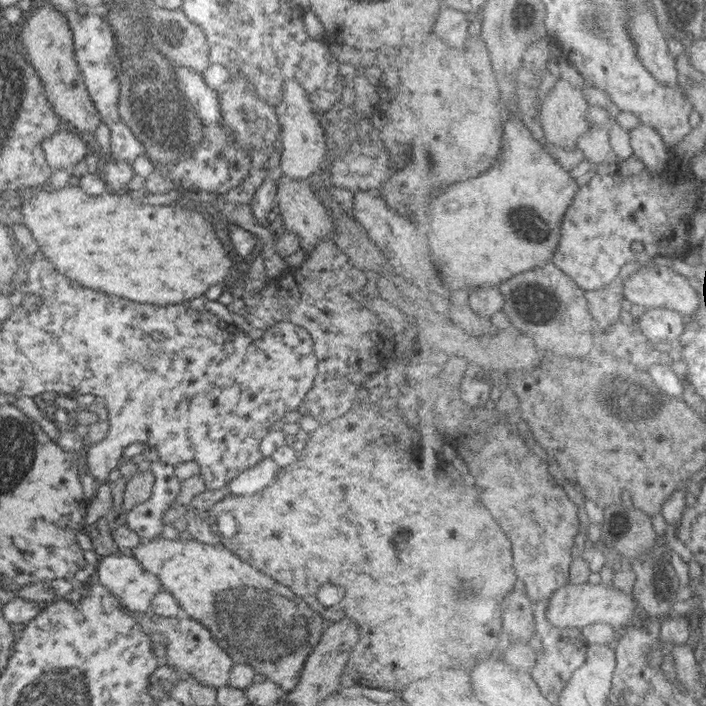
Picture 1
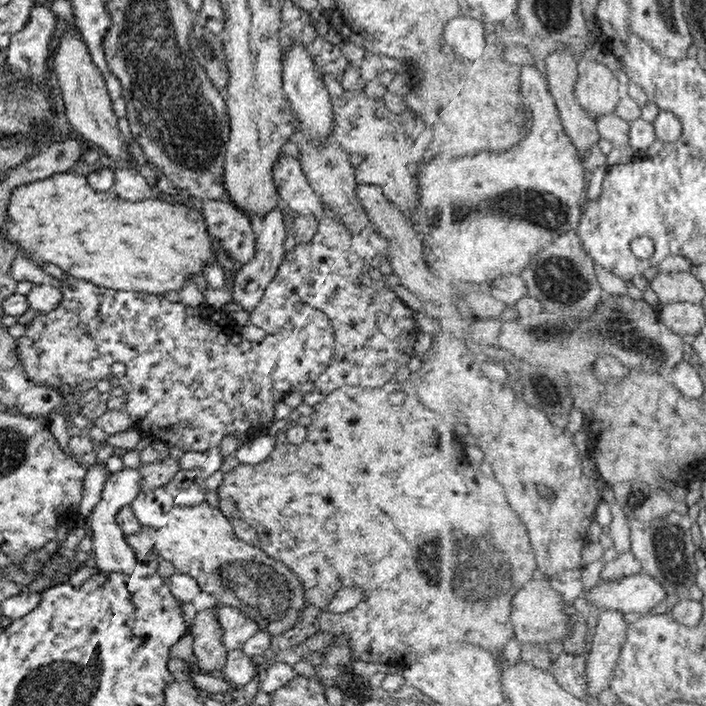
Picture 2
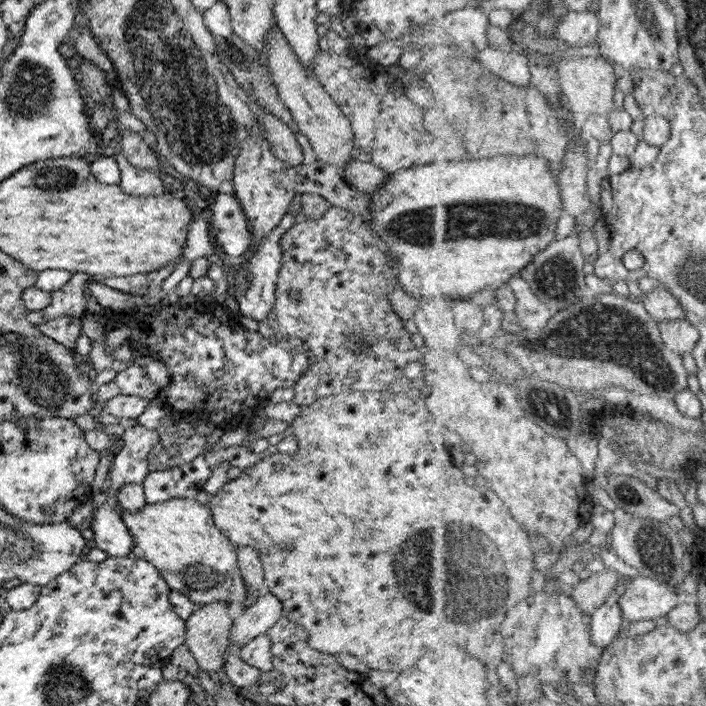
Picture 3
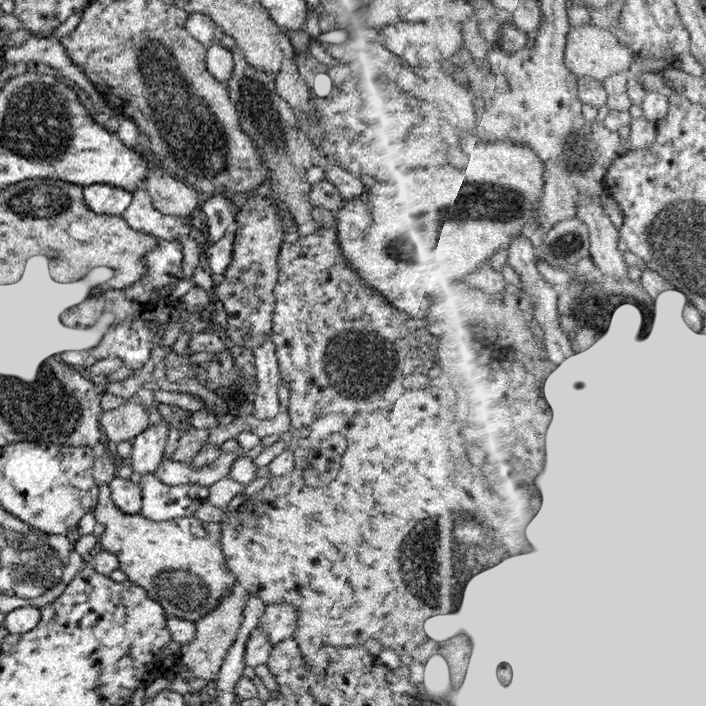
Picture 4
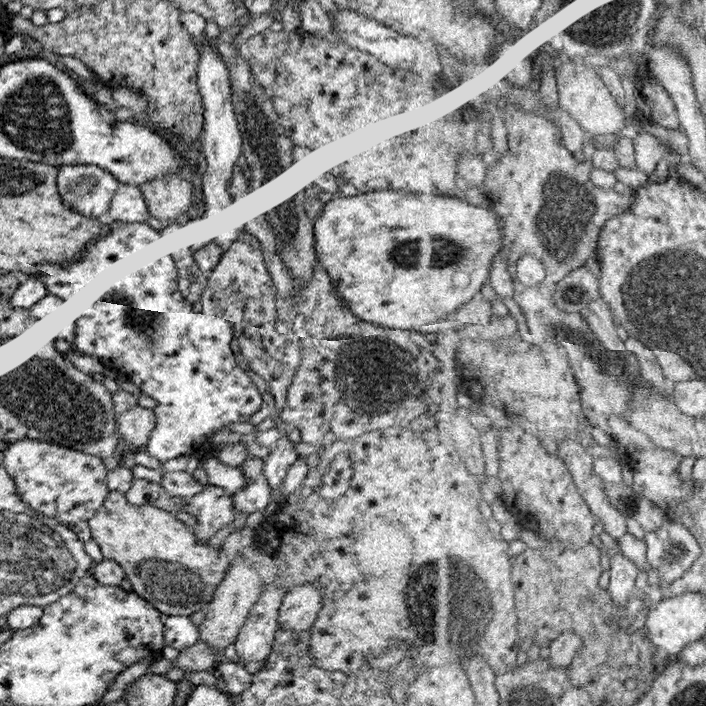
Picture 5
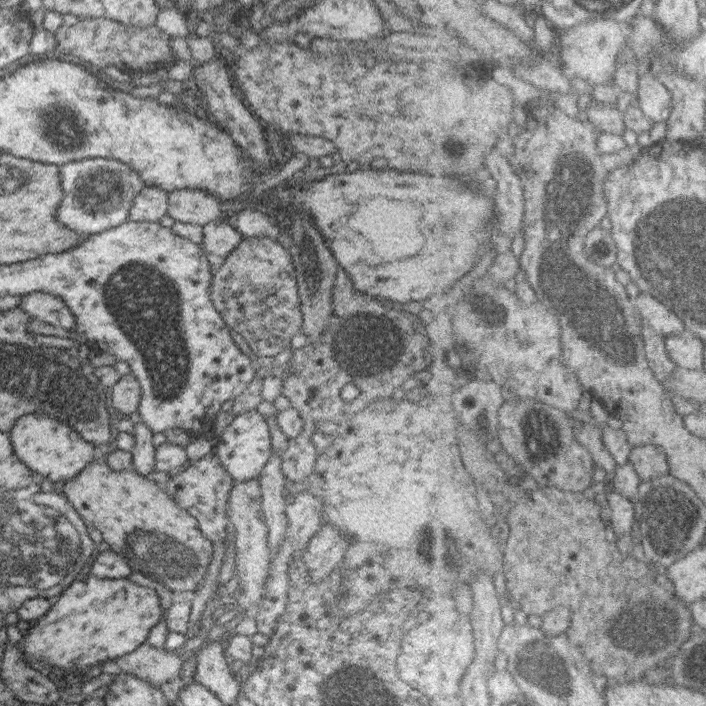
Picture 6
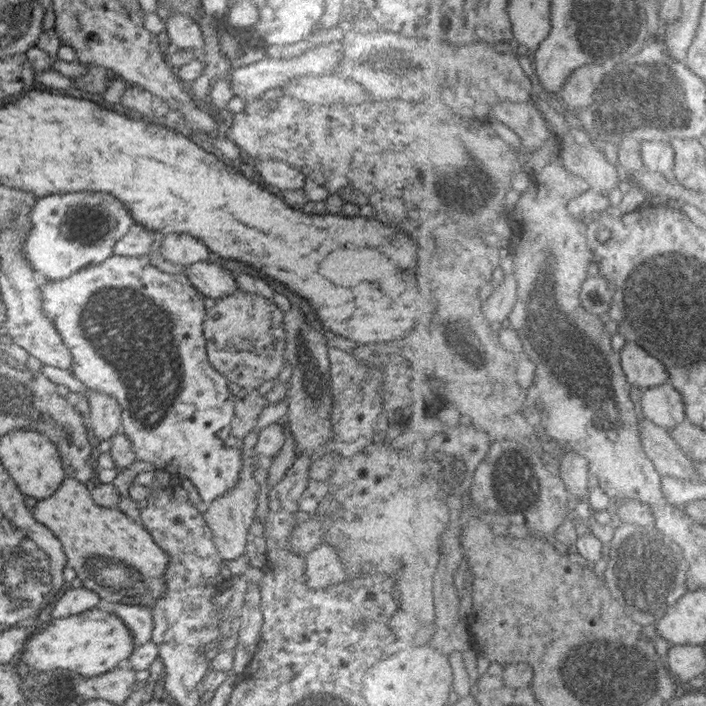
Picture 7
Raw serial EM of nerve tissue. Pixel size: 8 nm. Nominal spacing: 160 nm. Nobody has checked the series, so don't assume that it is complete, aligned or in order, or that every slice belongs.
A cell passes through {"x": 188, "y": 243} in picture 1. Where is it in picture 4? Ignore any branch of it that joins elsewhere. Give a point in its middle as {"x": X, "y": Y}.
{"x": 37, "y": 238}

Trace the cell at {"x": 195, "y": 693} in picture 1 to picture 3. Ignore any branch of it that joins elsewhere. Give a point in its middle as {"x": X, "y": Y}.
{"x": 206, "y": 633}

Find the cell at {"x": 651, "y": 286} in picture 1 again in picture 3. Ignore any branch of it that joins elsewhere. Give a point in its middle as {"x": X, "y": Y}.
{"x": 662, "y": 303}

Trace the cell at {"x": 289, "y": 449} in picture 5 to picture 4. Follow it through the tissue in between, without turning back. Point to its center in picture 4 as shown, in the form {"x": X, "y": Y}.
{"x": 266, "y": 405}

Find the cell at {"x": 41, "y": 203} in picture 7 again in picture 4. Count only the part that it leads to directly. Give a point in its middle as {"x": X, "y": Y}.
{"x": 106, "y": 200}

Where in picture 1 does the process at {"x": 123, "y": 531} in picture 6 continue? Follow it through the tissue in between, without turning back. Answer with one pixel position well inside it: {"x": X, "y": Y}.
{"x": 258, "y": 622}

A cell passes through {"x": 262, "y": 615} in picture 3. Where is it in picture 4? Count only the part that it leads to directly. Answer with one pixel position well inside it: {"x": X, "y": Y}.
{"x": 280, "y": 622}

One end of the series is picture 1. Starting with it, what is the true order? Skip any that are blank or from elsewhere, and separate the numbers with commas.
1, 2, 3, 4, 5, 6, 7

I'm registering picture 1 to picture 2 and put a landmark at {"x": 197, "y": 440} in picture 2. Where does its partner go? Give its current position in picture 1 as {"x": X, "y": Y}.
{"x": 194, "y": 442}

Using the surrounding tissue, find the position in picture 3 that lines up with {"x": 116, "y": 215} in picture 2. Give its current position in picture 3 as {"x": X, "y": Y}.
{"x": 123, "y": 204}

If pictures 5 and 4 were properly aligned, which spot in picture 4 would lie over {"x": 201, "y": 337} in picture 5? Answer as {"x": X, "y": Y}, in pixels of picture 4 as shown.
{"x": 186, "y": 331}

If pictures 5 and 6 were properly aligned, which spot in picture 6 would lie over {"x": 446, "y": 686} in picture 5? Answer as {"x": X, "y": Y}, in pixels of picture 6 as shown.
{"x": 445, "y": 644}

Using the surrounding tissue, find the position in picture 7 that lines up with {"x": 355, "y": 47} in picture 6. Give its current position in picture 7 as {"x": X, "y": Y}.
{"x": 348, "y": 88}

